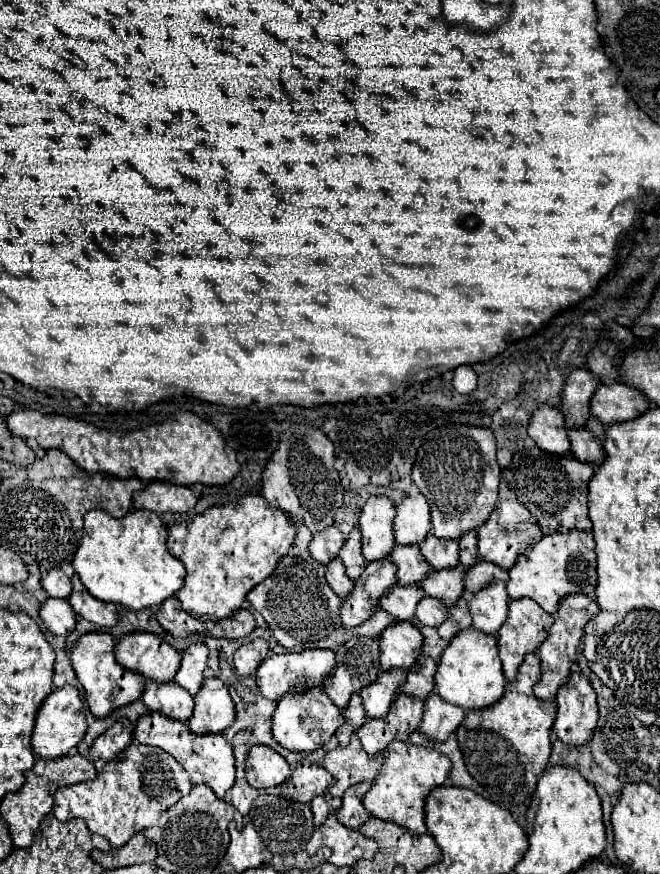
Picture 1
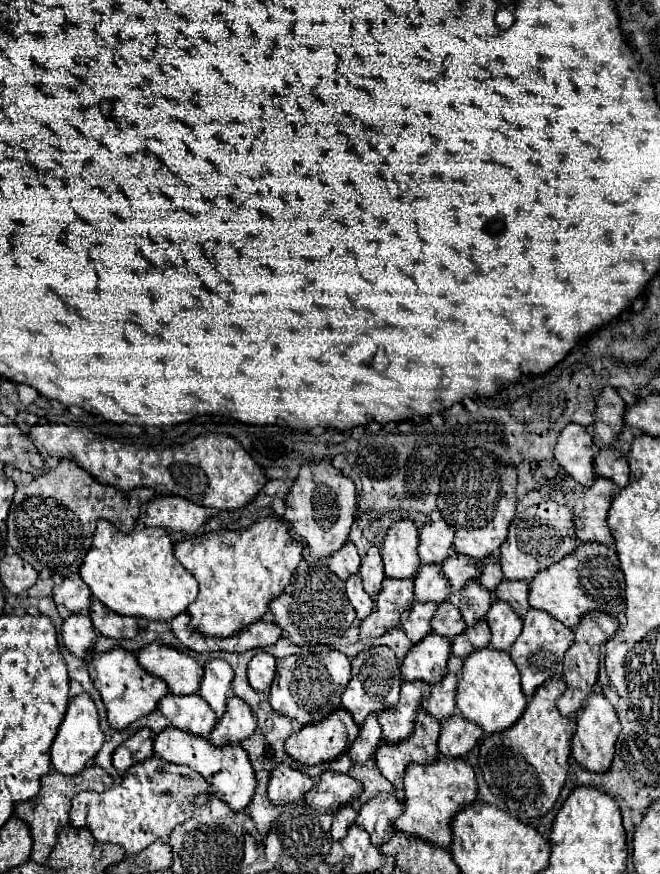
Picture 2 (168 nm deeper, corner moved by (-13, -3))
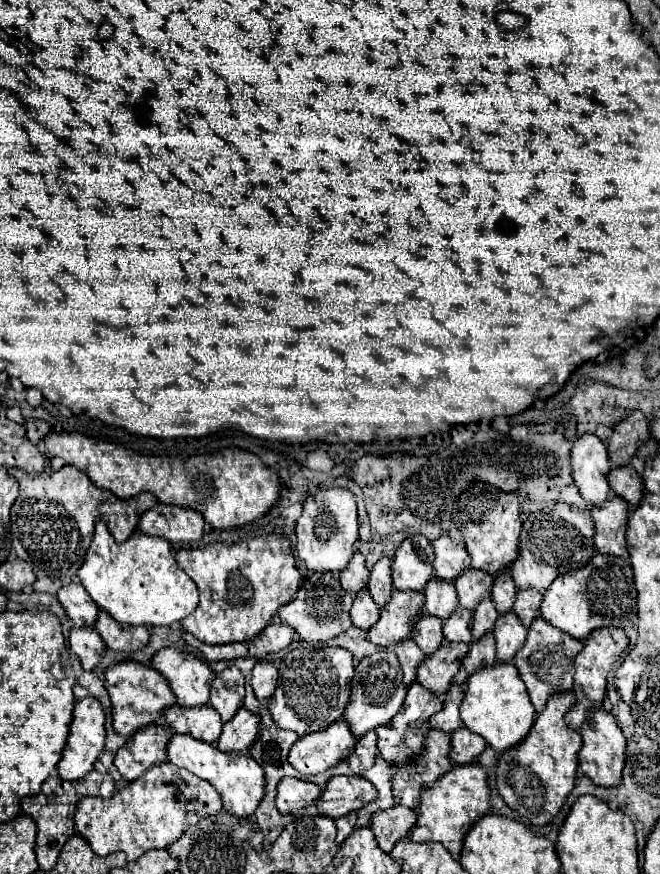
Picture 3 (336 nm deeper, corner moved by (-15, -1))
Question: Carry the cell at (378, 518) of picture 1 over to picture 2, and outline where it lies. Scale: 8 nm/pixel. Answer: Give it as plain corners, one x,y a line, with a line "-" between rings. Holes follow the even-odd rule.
397,521
387,531
381,545
381,557
385,563
385,577
389,579
415,579
421,559
417,553
419,531
413,521

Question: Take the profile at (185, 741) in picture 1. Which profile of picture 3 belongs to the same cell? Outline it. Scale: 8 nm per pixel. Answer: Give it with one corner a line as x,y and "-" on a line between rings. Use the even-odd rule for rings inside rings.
175,733
167,745
167,757
173,765
183,767
197,777
209,781
223,799
223,809
237,817
249,817
255,813
259,801
263,799
265,775
263,769
253,761
249,753
223,753
215,749
215,745
207,745
203,741
195,741
195,737
-
257,767
257,771
255,771

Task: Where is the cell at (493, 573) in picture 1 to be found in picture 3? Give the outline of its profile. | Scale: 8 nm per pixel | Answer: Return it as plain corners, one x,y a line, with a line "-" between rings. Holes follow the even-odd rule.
527,589
527,591
519,591
515,597
515,605
513,611
517,613
519,621
529,627
531,621
539,615
539,605
541,605
543,595
537,589

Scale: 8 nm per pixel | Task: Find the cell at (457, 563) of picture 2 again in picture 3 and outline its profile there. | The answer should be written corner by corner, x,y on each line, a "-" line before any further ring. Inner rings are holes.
471,567
467,569
467,573
463,573
463,577
459,577
459,581
455,581
459,603
469,611
473,611
481,599
491,595
491,587
493,587
493,577
489,573

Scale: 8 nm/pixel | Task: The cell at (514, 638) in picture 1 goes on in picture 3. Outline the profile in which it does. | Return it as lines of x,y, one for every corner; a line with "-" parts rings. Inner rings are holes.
535,617
527,631
527,639
515,655
513,665
519,669
519,675
527,685
535,711
541,711
549,695
569,691
573,687
573,659
581,651
583,643
575,641
575,637
567,637
567,633
563,633
561,629
547,625
547,621
543,621
541,617

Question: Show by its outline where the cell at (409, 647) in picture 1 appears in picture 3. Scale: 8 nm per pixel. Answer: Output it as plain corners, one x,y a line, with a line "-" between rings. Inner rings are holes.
447,641
447,645
441,645
431,657
423,659
423,665
419,665
417,669
417,681
435,695
447,693
451,679
459,671
461,659
465,657
467,649
467,643

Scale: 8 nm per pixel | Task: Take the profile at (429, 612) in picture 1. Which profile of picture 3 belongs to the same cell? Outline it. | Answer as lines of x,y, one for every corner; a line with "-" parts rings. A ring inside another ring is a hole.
459,605
455,609
455,613
451,613
451,617
447,617
447,621
443,621
443,637
447,641
463,641
463,643
473,641
471,621
473,621
473,613

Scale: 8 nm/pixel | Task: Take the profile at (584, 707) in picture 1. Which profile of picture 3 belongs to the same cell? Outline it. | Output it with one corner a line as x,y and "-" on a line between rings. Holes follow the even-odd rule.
597,709
593,719
587,721
587,725
581,725
581,737
583,737
583,747
577,753
581,771
595,785
605,785
605,787
619,785
621,771
625,765
625,737
623,737
623,731
619,729
615,717
605,709

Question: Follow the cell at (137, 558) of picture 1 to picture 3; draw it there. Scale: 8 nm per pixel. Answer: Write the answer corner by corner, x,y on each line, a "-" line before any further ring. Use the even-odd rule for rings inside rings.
103,521
95,525
91,547
77,575
91,599
121,625
171,625
193,613
199,603
197,585
179,569
169,541
135,531
127,541
117,543

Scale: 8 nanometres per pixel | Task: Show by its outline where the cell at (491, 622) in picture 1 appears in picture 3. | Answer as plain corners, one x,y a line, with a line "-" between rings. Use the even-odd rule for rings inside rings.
509,611
509,613
503,613
497,617
493,635
497,641
497,659
509,663
509,661
513,661
519,647
525,643
527,629
521,625
519,617
513,611

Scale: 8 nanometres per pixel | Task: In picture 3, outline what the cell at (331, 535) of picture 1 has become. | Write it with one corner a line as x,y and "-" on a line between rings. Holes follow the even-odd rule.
355,551
351,561
347,563
347,569
339,573
341,587
349,593
357,593
359,589
367,587
367,579
369,579
369,569
365,567
365,557
359,551

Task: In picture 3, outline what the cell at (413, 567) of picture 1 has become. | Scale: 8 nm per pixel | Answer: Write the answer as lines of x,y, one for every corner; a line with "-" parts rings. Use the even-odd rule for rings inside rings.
433,577
427,583
427,589
423,593
427,597
425,607
423,607
423,611
427,615
435,615
435,617
447,619
457,609
457,605
459,605
455,587
449,581
439,581
437,577

